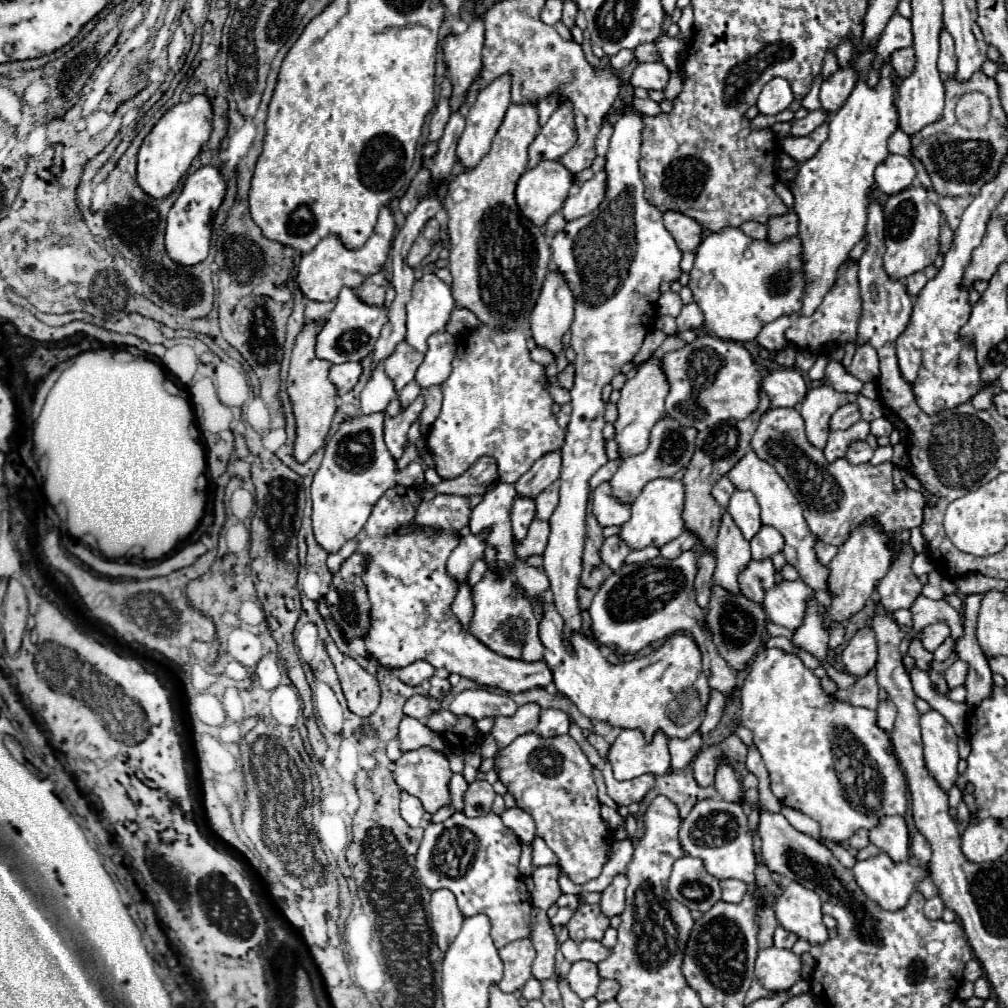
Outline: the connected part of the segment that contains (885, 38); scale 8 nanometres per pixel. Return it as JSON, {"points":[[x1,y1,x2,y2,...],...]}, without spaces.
{"points":[[894,14,890,18,890,22,886,24,878,44,876,44,876,58,872,62,872,68,866,72,866,86,874,88,880,80,880,68,886,64,890,52,898,50,898,48,906,48,912,46,912,36,910,36,910,20,904,18,902,14]]}

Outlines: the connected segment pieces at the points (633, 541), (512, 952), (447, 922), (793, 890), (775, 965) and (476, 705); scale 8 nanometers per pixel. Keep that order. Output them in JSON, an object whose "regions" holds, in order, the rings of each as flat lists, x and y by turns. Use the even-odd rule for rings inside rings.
{"regions":[[[656,478,650,484,644,486,636,502,632,502,632,516,626,524,620,528,620,540,630,550,642,550,646,546,664,546,666,542,678,538,684,532,684,520,682,520,682,508,684,508,684,484,682,480,674,478]],[[530,938,516,940,500,950,500,958,504,962,504,978,498,982,502,992,516,992,532,978,532,962,534,962,534,946]],[[446,890,434,892,430,906,432,906,432,930,436,934,436,944,442,952,446,952,452,940,458,936,464,918,458,912,452,892]],[[798,882,784,886,782,896,774,906,778,924,794,932,800,940,810,944,824,944,828,940,828,928,822,922,820,898,816,892,802,888]],[[770,946,758,952,754,974,764,988,782,990,800,980,800,968,802,960,792,950]],[[486,688,478,690,462,690,454,696,450,710,458,716,470,716,474,720,480,718,496,718,496,716,512,716,518,710,518,704,508,694,490,692]]]}

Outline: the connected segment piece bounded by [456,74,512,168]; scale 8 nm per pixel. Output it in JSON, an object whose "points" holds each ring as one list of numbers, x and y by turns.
{"points":[[500,76,496,78,490,86,486,86,484,90,480,90,474,106,468,110,466,114,466,126,464,126,464,132,458,140,458,148,456,148,456,156,458,160,462,162,464,168,474,168,480,164,480,160,488,154,490,146,492,146,492,138,496,136,502,120,504,120,504,114,506,114,506,108,512,104,510,100,510,76]]}

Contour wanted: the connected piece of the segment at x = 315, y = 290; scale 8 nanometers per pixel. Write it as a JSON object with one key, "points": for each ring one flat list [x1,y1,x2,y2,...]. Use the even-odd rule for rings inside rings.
{"points":[[382,208,382,212,378,214,378,222,374,226,372,236,356,252,342,248,342,242,336,236,324,238,310,254,304,254,300,260,296,282,298,282,304,298,316,300,316,302,330,302,340,292,340,288,344,288,344,286,358,288,366,278,370,278,372,274,382,270,382,266,388,258,388,252,390,252,392,238,394,238,394,218,388,208]]}

